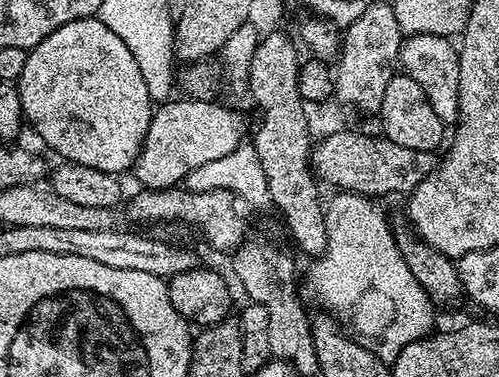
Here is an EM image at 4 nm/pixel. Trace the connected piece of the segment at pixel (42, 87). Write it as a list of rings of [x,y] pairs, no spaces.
[[[91,17],[88,19],[77,19],[68,25],[64,25],[60,29],[56,29],[44,41],[40,41],[28,51],[28,65],[24,65],[24,73],[18,79],[16,84],[18,88],[18,96],[22,102],[22,114],[25,122],[34,126],[34,131],[55,151],[56,154],[62,155],[63,160],[71,163],[79,163],[80,165],[88,165],[92,169],[100,169],[101,171],[113,171],[115,173],[129,172],[138,160],[138,155],[142,152],[143,143],[150,129],[150,118],[154,116],[155,108],[152,106],[152,100],[148,93],[148,85],[144,83],[144,77],[140,73],[140,65],[136,65],[136,57],[132,57],[132,53],[128,49],[128,45],[124,45],[124,41],[120,41],[120,37],[116,37],[116,33],[112,33],[112,29],[108,29],[108,25],[104,25],[101,19]]]

